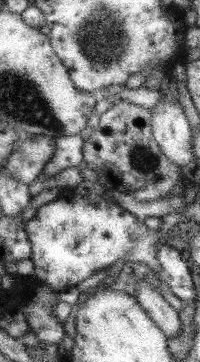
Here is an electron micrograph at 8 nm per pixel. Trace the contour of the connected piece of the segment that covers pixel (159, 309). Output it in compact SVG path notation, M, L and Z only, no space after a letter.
M138 282L136 289L135 299L147 317L165 334L167 339L177 337L177 333L181 331L178 313L169 306L159 292L154 291L147 283Z

